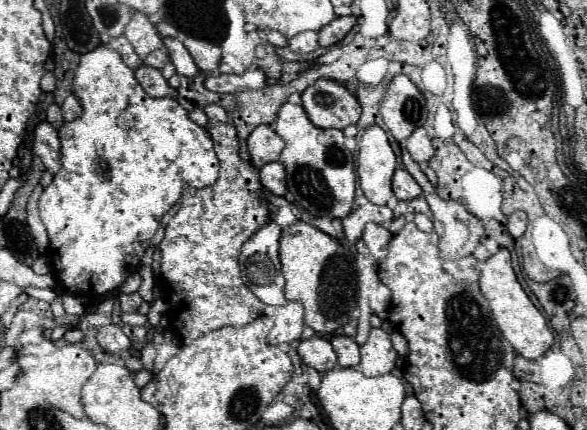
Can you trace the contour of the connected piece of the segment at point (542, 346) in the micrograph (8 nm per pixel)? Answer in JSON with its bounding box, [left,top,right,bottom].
[480,248,554,360]

